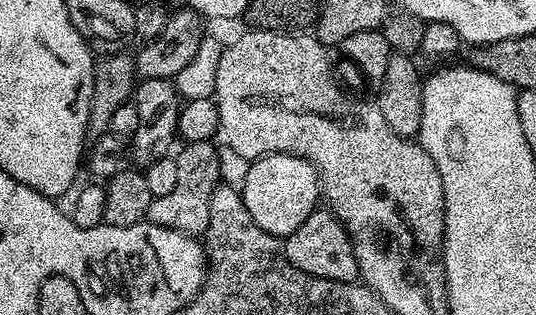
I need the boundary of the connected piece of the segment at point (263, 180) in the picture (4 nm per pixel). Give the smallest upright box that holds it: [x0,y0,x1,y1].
[239,153,322,239]

